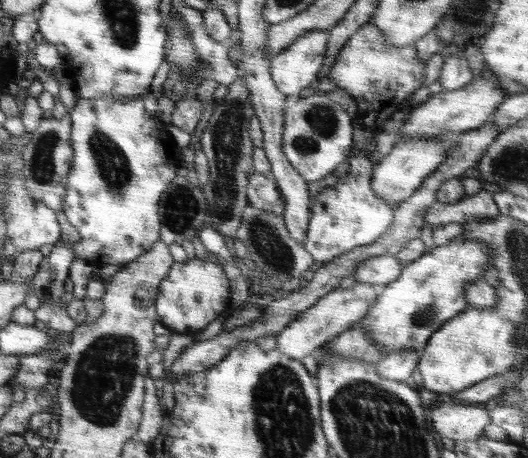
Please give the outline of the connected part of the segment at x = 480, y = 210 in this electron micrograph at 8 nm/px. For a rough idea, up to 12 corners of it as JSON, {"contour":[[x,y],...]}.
{"contour":[[485,187],[453,204],[435,202],[423,225],[493,219],[500,211]]}

